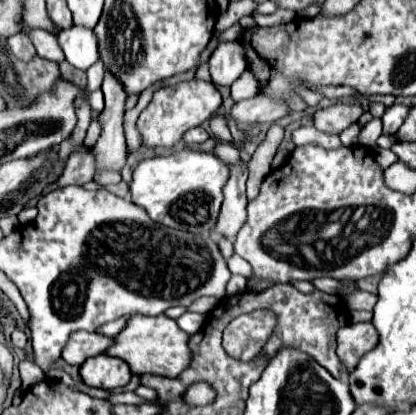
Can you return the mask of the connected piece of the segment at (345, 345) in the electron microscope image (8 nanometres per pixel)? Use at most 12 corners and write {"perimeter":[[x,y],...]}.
{"perimeter":[[371,322],[339,330],[337,356],[353,372],[377,344]]}

